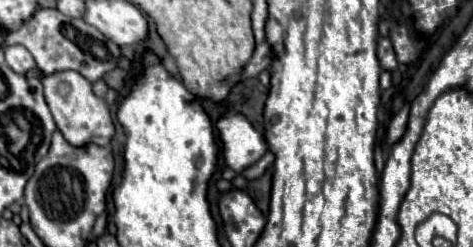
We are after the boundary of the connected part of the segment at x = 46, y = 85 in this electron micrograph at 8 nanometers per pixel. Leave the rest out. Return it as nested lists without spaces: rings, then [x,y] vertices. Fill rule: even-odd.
[[[63,70],[55,74],[43,74],[41,84],[45,90],[45,100],[49,104],[49,110],[55,118],[57,128],[63,132],[67,142],[73,146],[83,146],[87,142],[95,142],[99,146],[109,146],[113,134],[115,134],[115,124],[111,118],[111,110],[105,102],[105,98],[99,98],[93,94],[91,82],[83,78],[75,70]]]

